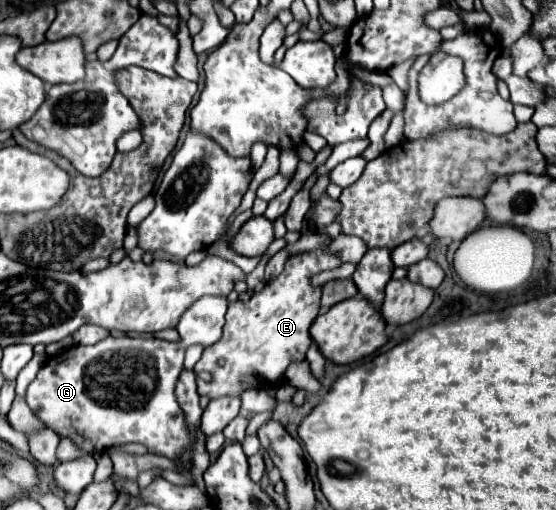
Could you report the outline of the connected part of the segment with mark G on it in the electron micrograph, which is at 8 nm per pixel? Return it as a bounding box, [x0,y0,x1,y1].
[26,297,228,459]

